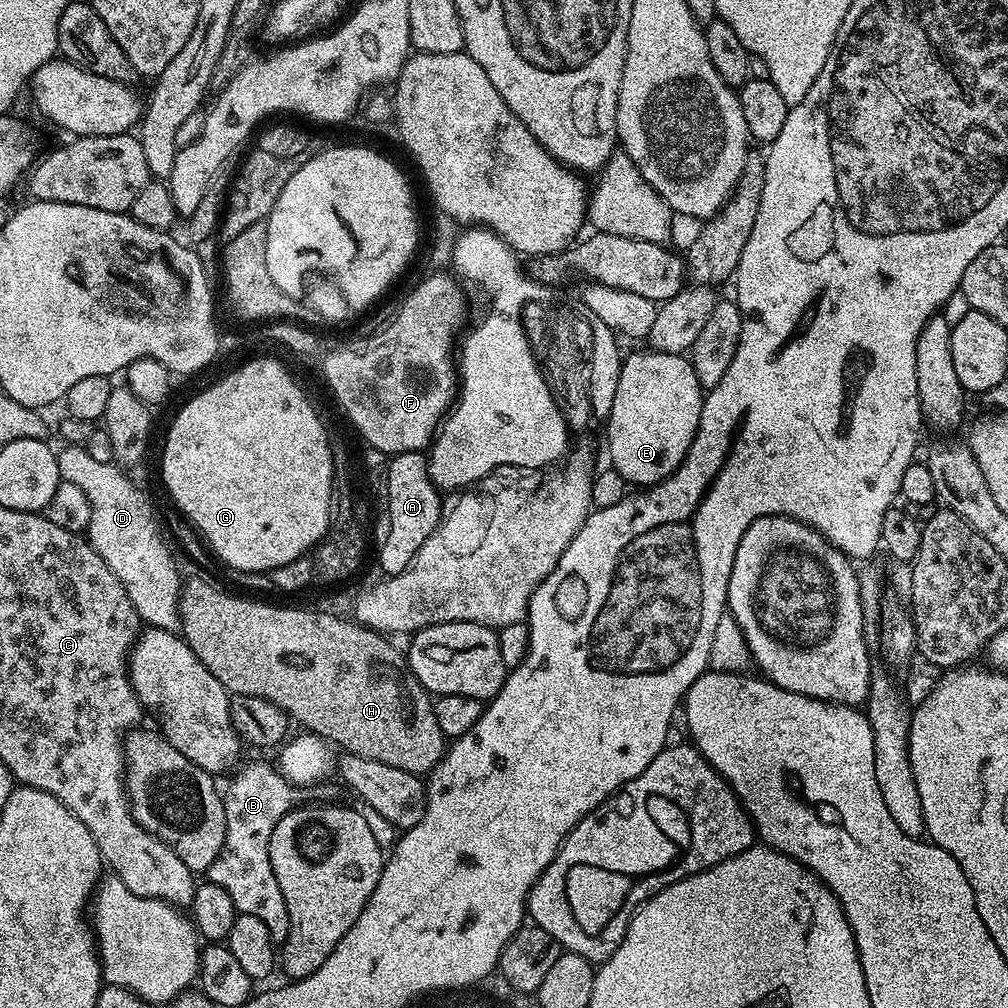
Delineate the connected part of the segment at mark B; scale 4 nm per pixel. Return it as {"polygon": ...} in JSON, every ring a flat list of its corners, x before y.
{"polygon":[[246,764,235,773,237,776,229,782,228,789,223,789,226,842,222,842,218,858,214,858,214,862,208,867,206,880,207,883,222,886,222,890,230,894,237,913,254,914,254,918,262,918,266,930,270,930,272,943,280,946,290,934,290,914,286,910,286,898,282,898,282,886,278,886,278,878,274,878,274,870,270,866,270,834,274,834,274,826,282,822,286,813,301,803,301,789,286,779,273,765,271,768,268,764]]}

